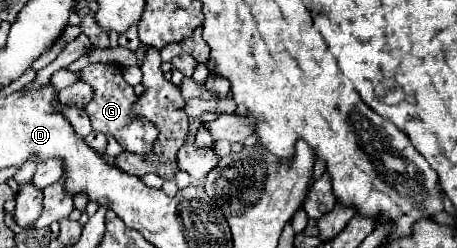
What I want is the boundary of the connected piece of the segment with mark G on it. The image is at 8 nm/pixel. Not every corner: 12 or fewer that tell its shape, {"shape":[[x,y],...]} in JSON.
{"shape":[[89,64],[93,128],[147,156],[159,130],[133,112],[133,86],[115,64]]}

